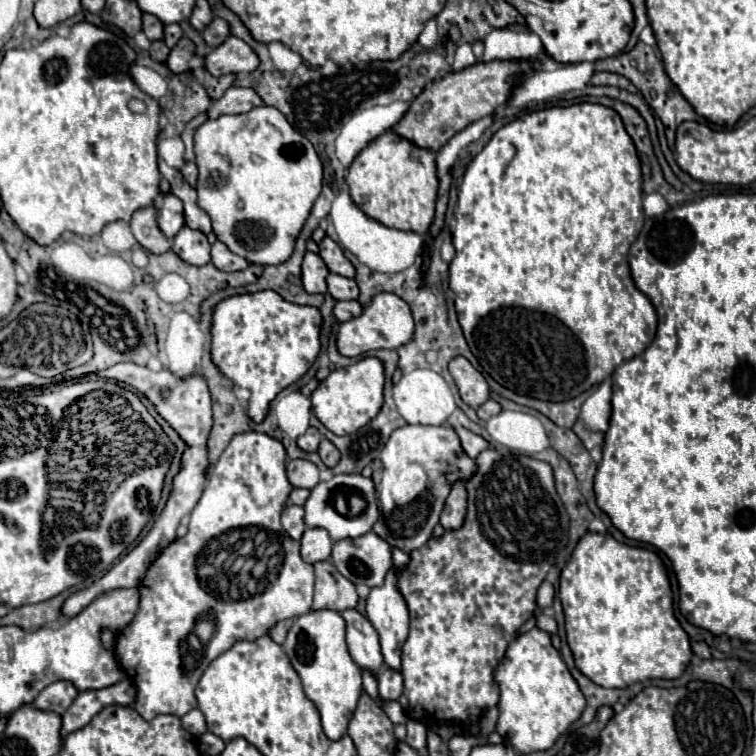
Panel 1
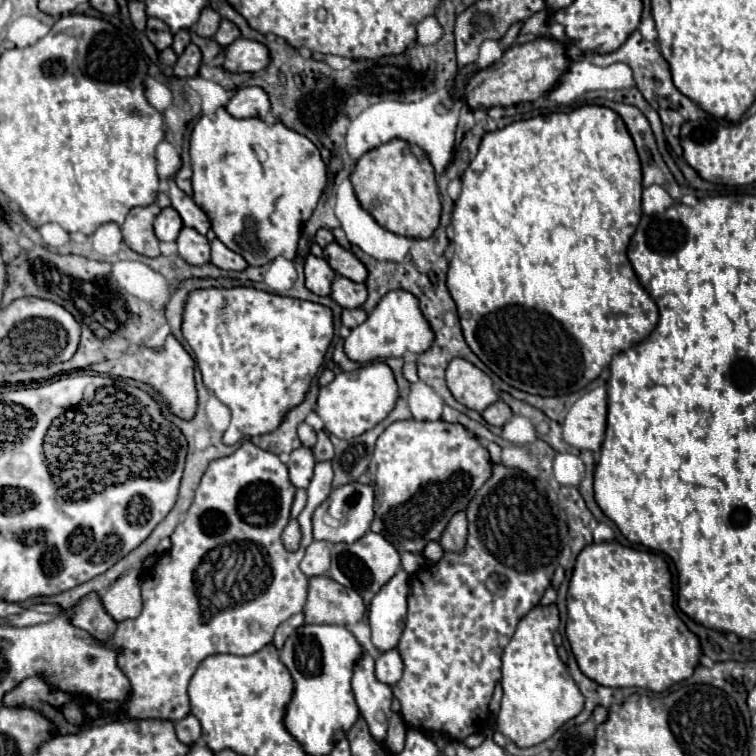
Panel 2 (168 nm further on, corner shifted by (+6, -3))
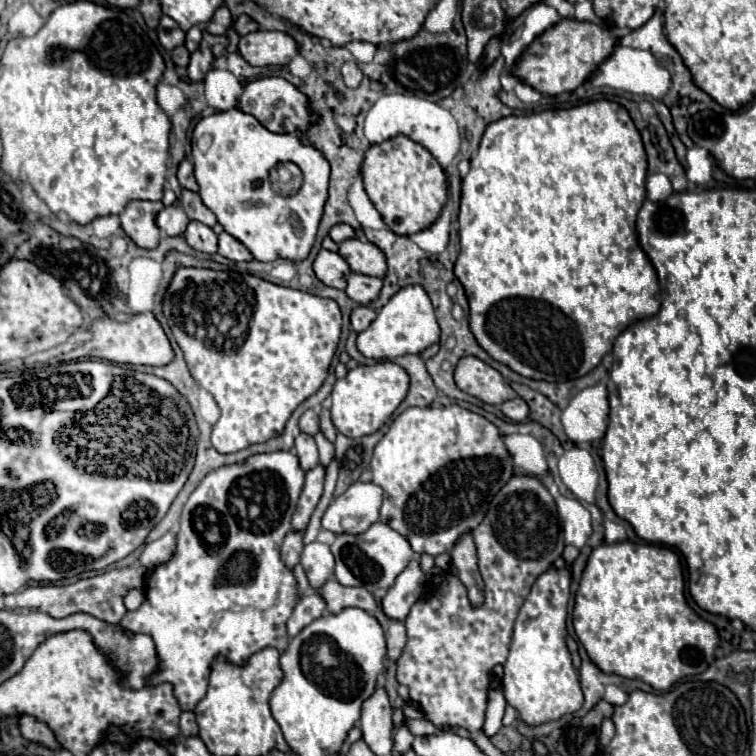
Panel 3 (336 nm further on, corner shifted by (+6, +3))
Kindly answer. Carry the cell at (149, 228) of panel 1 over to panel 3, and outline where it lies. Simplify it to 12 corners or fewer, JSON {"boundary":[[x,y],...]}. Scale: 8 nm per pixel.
{"boundary":[[131,200],[125,234],[141,248],[159,244],[155,218],[163,202]]}

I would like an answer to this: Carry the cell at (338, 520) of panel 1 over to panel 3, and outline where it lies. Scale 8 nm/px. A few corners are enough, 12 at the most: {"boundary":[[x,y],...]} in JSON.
{"boundary":[[355,482],[335,498],[323,528],[363,534],[379,520],[383,490]]}

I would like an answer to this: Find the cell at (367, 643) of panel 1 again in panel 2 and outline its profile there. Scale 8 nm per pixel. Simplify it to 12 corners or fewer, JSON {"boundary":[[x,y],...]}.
{"boundary":[[363,650],[353,668],[353,692],[371,734],[383,742],[391,688],[375,678]]}

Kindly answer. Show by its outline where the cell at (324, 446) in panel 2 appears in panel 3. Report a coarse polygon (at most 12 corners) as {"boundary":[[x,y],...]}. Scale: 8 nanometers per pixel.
{"boundary":[[323,408],[321,418],[321,432],[327,440],[335,442],[337,428],[331,422],[329,408]]}

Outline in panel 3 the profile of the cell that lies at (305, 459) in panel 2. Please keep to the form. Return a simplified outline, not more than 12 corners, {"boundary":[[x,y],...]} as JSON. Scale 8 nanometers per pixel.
{"boundary":[[313,436],[295,438],[295,454],[307,472],[319,464]]}

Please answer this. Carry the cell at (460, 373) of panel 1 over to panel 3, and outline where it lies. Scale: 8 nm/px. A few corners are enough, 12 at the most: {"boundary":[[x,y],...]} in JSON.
{"boundary":[[459,360],[455,384],[495,406],[517,396],[495,368]]}

